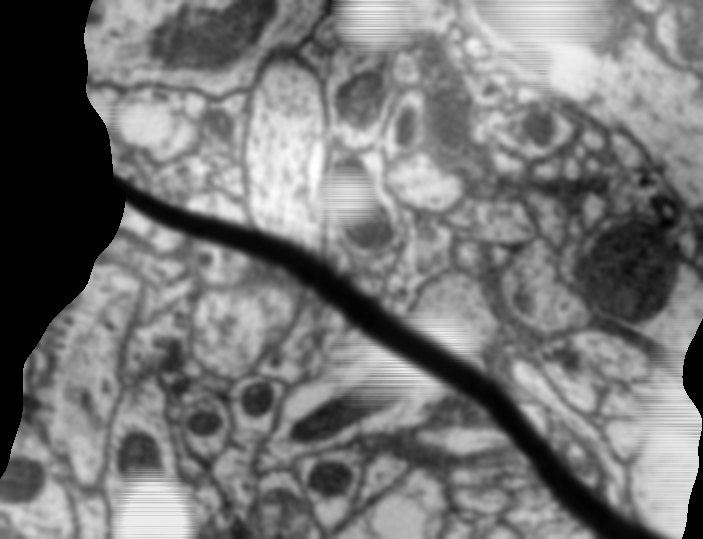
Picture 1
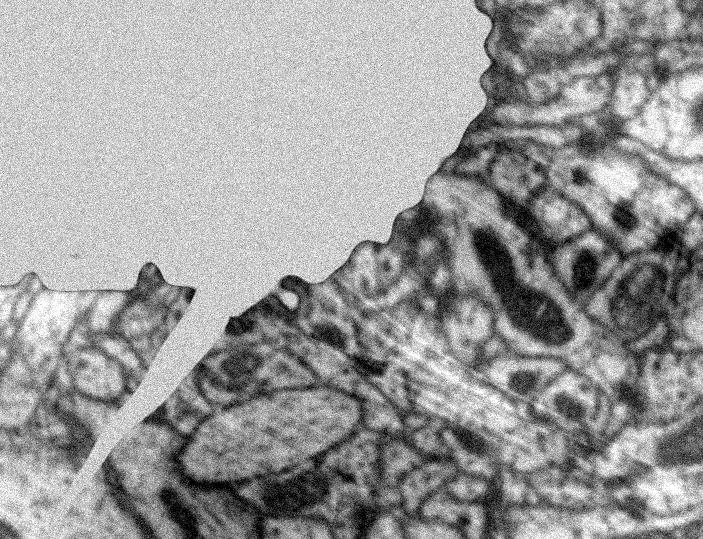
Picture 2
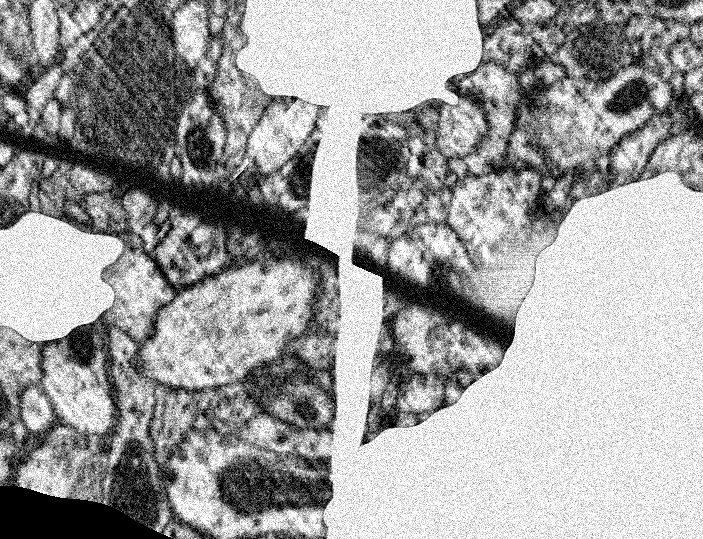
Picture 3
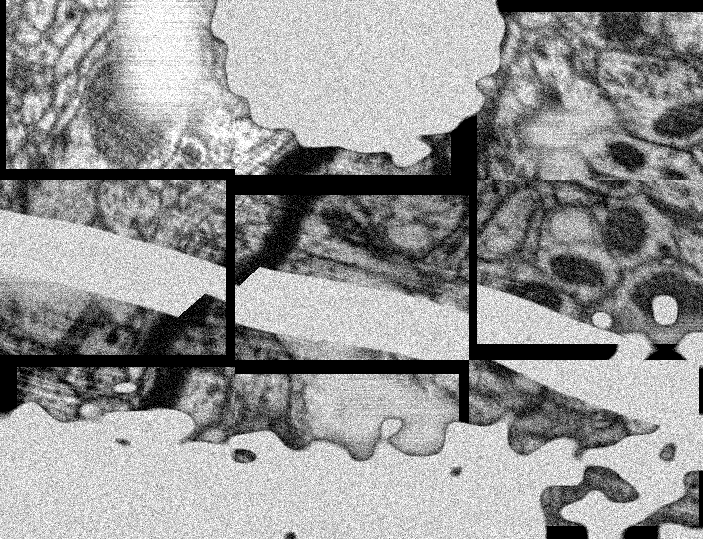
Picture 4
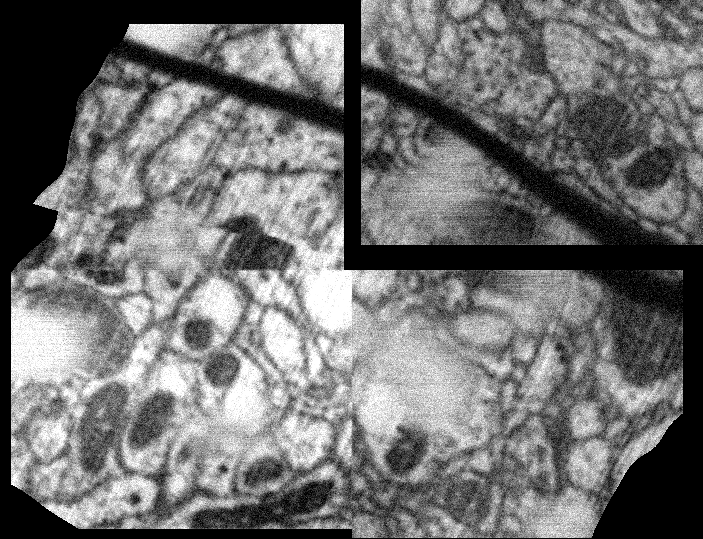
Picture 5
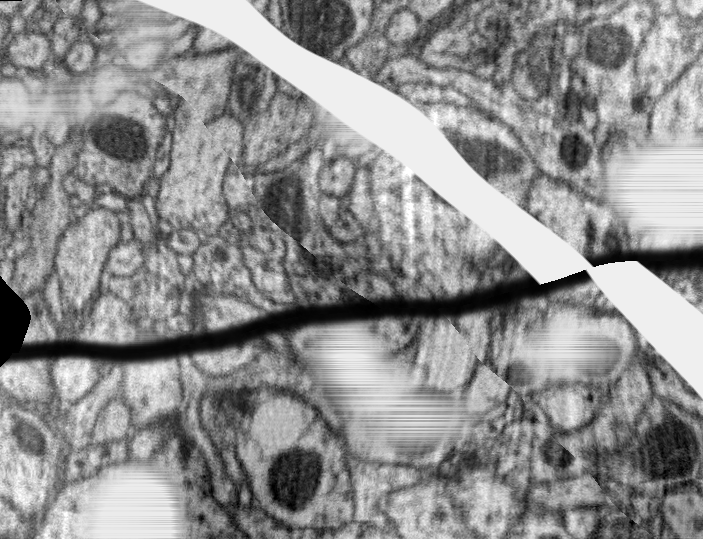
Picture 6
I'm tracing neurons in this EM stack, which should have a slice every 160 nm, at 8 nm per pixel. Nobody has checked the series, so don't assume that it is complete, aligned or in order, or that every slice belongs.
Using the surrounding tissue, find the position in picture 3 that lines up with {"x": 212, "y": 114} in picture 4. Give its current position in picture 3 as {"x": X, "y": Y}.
{"x": 217, "y": 92}

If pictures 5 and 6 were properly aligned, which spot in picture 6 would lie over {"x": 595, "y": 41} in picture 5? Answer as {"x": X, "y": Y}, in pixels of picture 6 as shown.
{"x": 61, "y": 257}

